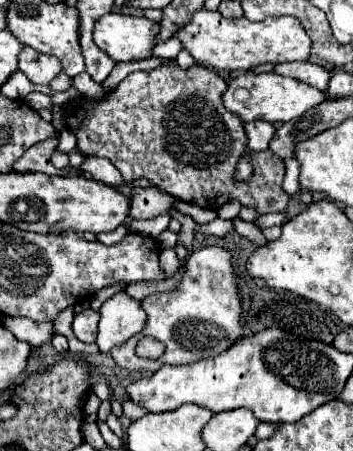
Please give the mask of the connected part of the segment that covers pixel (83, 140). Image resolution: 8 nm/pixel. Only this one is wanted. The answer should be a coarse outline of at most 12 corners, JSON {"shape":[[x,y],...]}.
{"shape":[[203,65],[129,73],[63,105],[85,157],[219,209],[285,211]]}

